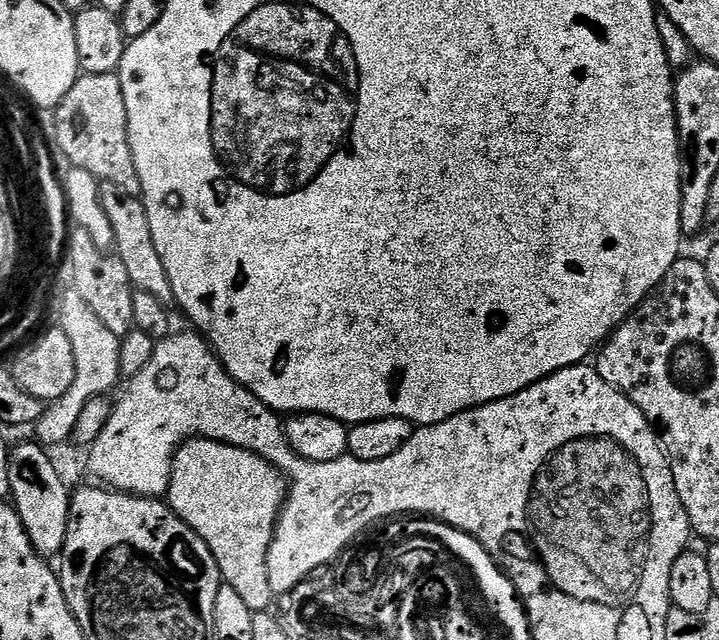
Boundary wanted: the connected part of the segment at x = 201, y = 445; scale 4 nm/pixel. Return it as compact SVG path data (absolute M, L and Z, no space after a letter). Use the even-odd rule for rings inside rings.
M189 438L176 449L172 458L172 475L168 478L166 497L168 507L173 508L176 517L185 520L200 535L202 542L206 542L210 554L214 554L220 567L221 581L234 586L235 592L242 597L242 602L246 602L246 606L250 606L252 612L267 612L273 607L268 555L289 487L288 477L275 464L266 462L266 458L250 450L235 448L220 440Z

